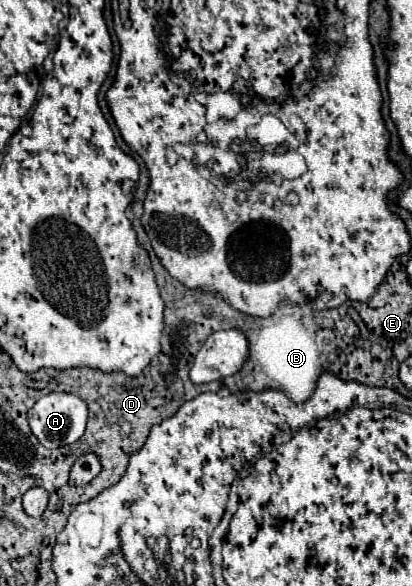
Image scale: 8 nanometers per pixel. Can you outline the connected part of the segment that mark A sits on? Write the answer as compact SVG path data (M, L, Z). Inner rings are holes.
M49 393L29 411L29 425L43 447L57 449L85 433L87 413L87 403L79 395Z

